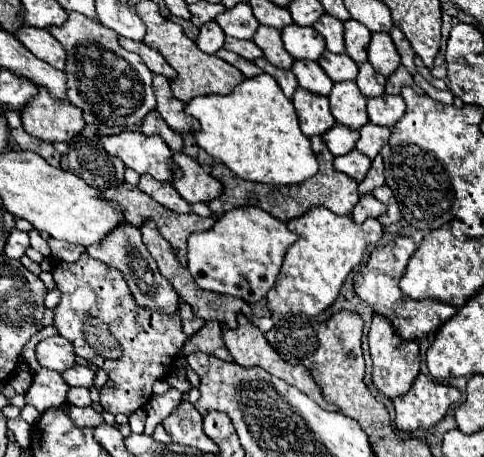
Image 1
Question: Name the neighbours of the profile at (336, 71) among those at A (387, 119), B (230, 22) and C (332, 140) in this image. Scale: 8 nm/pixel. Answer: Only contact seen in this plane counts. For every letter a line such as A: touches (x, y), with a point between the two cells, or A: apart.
A: apart
B: apart
C: apart

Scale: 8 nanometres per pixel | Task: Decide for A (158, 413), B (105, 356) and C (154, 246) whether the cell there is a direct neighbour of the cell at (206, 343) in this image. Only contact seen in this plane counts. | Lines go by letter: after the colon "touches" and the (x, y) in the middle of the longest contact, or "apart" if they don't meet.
A: apart
B: touches (181, 346)
C: touches (215, 319)

